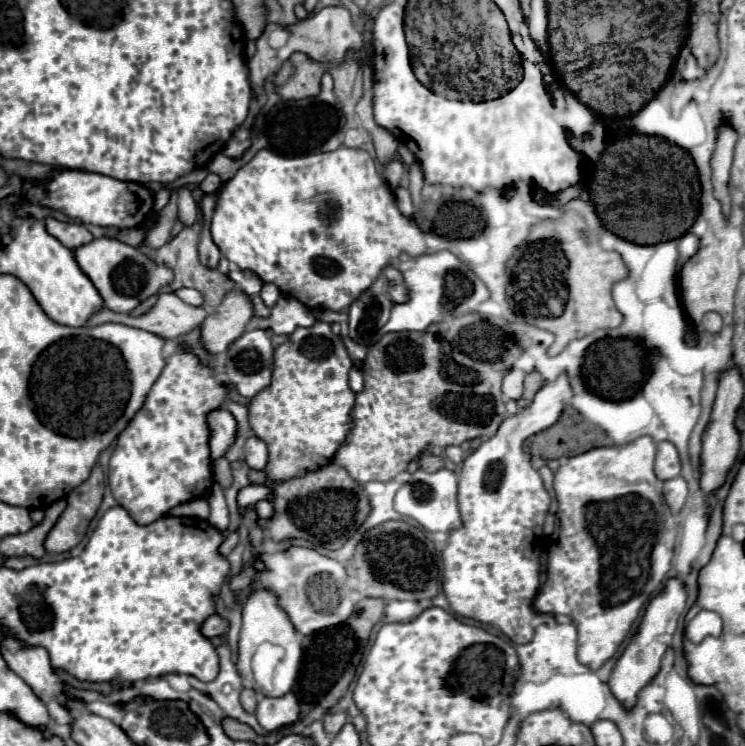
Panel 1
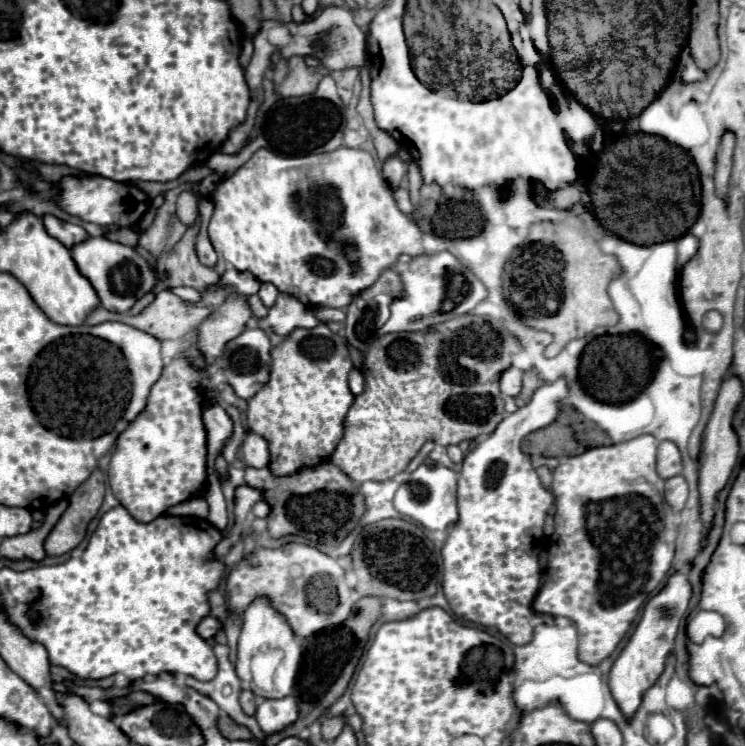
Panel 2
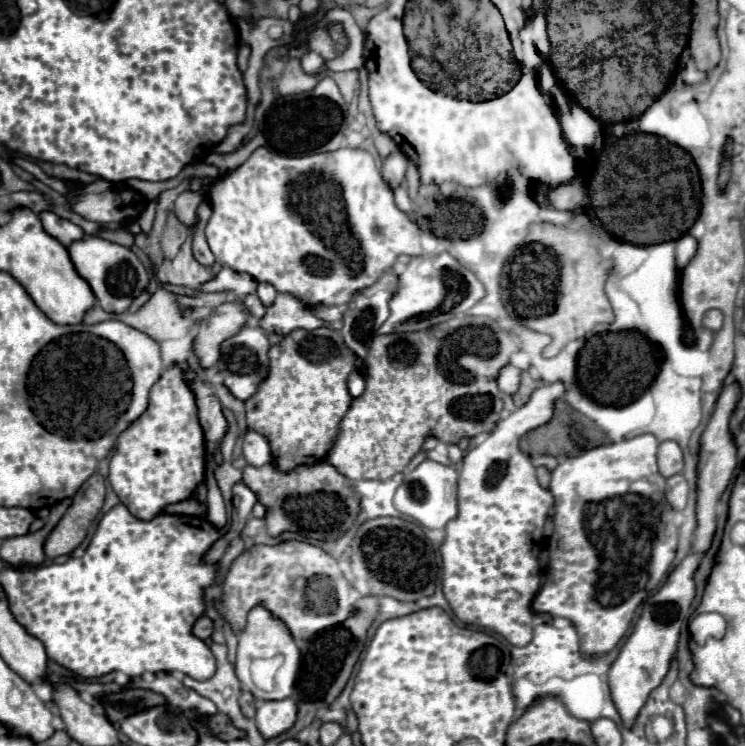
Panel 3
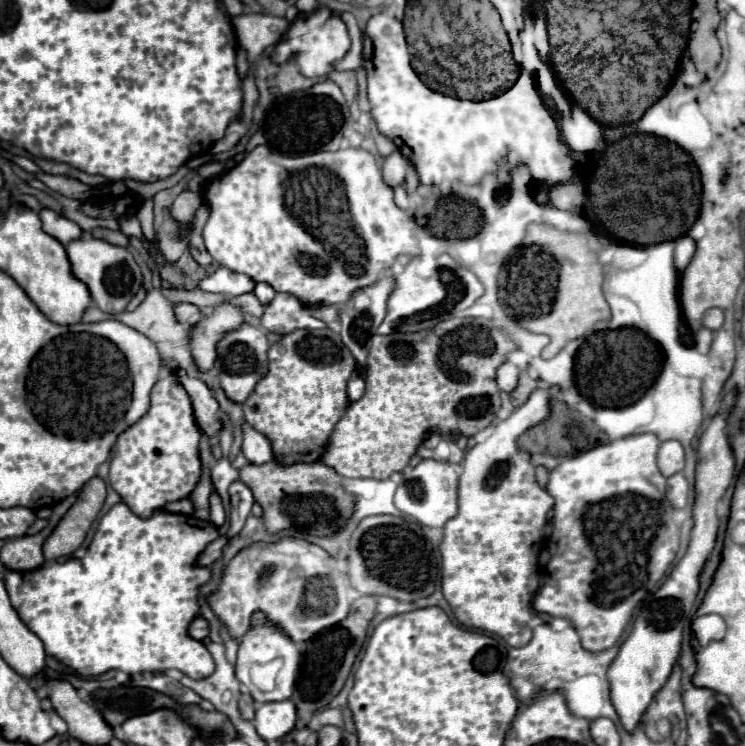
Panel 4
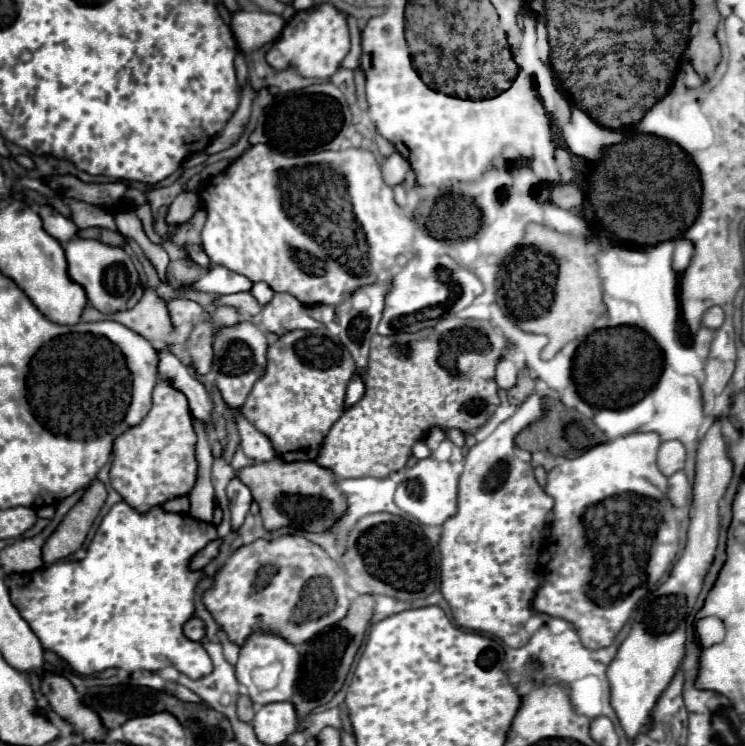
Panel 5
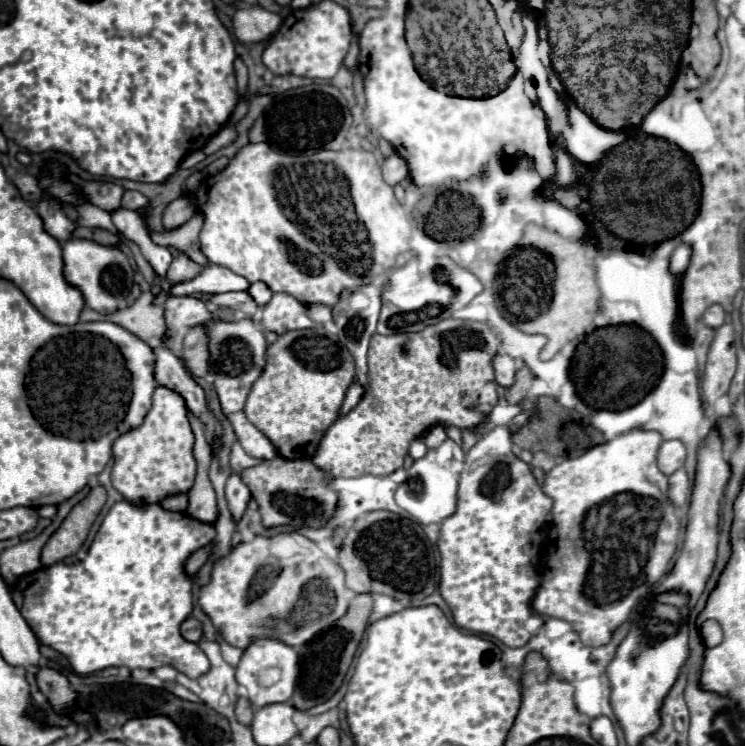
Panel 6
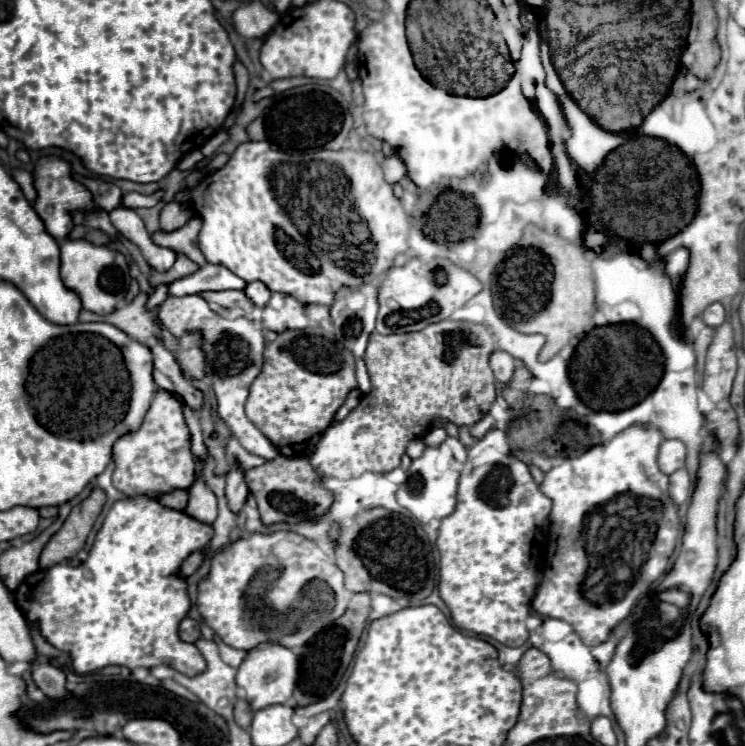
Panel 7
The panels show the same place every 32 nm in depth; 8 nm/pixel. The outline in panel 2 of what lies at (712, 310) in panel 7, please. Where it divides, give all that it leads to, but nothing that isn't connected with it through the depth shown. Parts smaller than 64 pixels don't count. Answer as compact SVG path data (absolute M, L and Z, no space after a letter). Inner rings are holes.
M708 312L706 316L704 316L704 328L708 330L708 332L718 332L720 328L722 328L722 316L720 316L720 312Z

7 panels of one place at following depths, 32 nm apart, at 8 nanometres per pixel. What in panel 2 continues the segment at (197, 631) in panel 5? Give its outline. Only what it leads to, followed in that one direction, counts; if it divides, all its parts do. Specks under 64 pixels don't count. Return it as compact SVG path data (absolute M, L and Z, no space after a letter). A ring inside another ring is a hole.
M206 616L206 618L198 624L196 630L198 630L198 634L200 634L202 638L208 640L208 638L214 638L214 636L222 630L222 624L220 624L214 616Z

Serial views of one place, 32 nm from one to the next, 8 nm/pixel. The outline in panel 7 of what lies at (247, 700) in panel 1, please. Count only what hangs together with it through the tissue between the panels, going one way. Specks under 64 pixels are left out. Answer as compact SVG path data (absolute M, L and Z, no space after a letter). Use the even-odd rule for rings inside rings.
M238 700L236 706L234 706L234 718L236 718L236 722L238 722L242 728L250 728L252 716L254 716L254 712L252 712L250 704L248 704L246 700Z

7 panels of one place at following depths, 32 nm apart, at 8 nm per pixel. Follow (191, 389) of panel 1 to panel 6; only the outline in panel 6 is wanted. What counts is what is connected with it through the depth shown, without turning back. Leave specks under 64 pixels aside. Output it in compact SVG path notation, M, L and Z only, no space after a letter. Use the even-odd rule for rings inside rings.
M156 386L152 408L146 414L144 422L122 434L114 442L114 468L112 468L112 486L132 504L158 504L168 496L188 492L194 486L196 460L192 454L194 434L188 422L186 400L166 388Z

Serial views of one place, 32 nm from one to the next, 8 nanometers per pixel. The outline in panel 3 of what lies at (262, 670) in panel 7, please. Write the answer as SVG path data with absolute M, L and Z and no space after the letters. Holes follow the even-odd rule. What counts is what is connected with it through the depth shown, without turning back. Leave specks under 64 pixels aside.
M262 604L254 606L250 612L248 612L248 618L246 618L246 628L242 630L240 634L240 640L238 640L238 658L236 658L236 676L240 678L240 682L244 682L250 692L258 698L258 700L282 700L282 698L288 698L292 696L292 690L294 690L294 680L296 680L296 672L298 672L298 664L300 664L300 650L294 642L294 636L290 634L290 630L286 628L286 624L276 618L268 608L264 608ZM276 654L282 654L284 656L284 664L278 668L276 672L276 684L274 684L274 690L272 692L264 692L260 688L256 688L252 684L252 678L250 678L250 662L254 658L266 658L266 656L276 656Z

